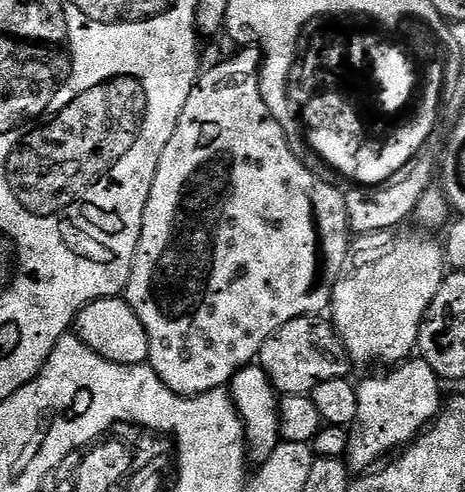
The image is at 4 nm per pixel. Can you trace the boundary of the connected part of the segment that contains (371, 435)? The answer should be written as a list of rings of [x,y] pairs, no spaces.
[[[411,357],[386,369],[383,375],[370,375],[363,383],[359,382],[356,421],[348,428],[350,436],[344,456],[351,472],[369,472],[387,457],[409,447],[442,410],[444,394],[441,386],[432,365],[420,357]]]

